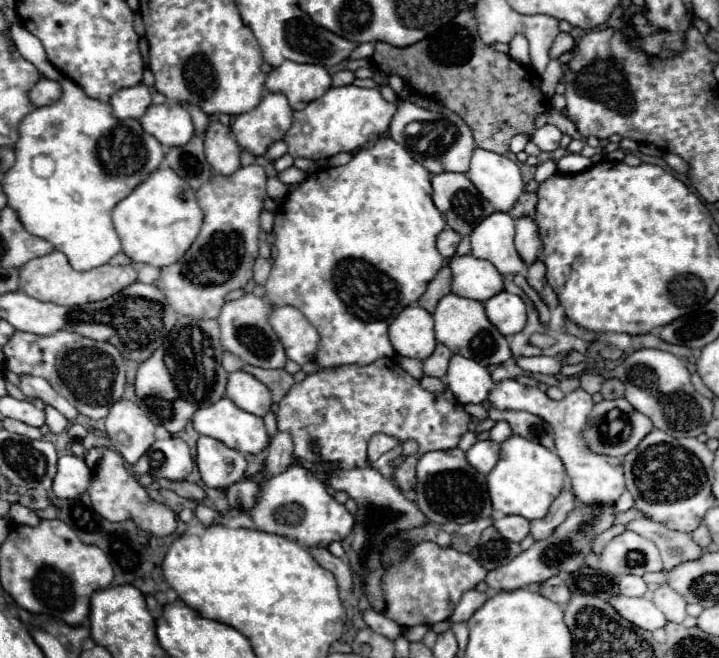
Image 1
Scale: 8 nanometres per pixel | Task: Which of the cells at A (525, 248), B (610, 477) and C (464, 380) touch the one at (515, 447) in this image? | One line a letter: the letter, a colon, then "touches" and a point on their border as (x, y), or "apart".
A: apart
B: touches (563, 465)
C: apart

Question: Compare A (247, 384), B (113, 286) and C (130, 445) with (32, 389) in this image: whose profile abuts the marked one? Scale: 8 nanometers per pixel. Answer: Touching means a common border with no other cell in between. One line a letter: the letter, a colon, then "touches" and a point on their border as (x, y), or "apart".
A: apart
B: apart
C: apart

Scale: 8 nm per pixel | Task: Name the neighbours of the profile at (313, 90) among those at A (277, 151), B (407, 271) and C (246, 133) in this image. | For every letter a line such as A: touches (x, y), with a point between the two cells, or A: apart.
A: apart
B: apart
C: touches (284, 97)

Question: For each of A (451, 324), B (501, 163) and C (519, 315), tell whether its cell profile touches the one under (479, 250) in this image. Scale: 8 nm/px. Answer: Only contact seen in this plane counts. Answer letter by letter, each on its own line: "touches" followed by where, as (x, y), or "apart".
A: apart
B: touches (502, 210)
C: apart

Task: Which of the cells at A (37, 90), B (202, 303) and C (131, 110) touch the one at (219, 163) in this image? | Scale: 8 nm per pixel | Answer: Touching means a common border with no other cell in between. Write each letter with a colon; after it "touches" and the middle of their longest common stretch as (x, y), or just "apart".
A: apart
B: touches (231, 175)
C: apart

